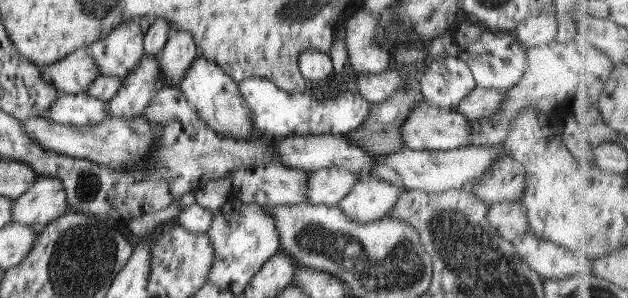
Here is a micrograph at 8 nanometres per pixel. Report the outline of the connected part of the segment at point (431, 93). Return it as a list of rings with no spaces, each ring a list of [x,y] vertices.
[[[442,55],[433,56],[414,86],[432,104],[456,108],[476,85],[473,73],[459,56]]]

